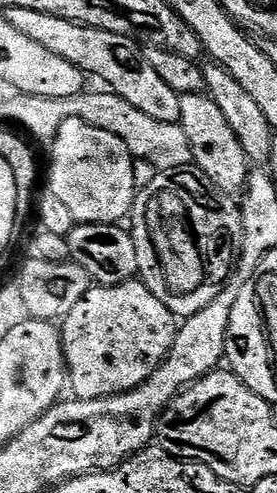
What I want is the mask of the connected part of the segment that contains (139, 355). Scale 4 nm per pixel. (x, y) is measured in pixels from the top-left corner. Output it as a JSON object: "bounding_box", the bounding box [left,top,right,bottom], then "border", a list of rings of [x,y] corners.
{"bounding_box":[60,280,179,398],"border":[[[140,280],[115,284],[114,286],[94,285],[71,308],[71,312],[60,323],[61,347],[65,353],[65,369],[67,382],[78,398],[106,398],[112,394],[122,394],[142,386],[144,382],[157,371],[179,329],[178,319],[167,308],[163,300],[155,297]]]}

